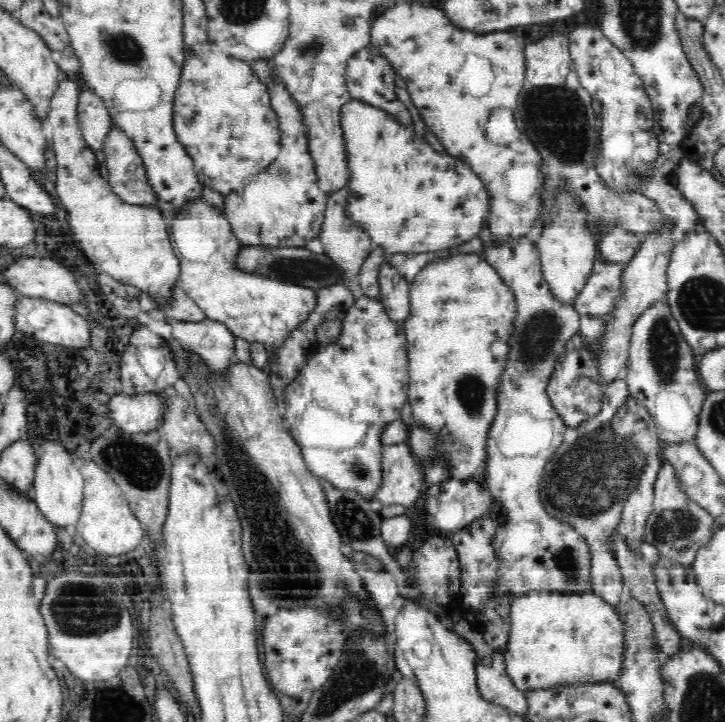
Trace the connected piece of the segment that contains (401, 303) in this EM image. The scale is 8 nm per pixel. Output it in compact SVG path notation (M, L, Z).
M387 264L382 266L379 276L378 299L386 311L387 319L403 329L410 318L410 284Z

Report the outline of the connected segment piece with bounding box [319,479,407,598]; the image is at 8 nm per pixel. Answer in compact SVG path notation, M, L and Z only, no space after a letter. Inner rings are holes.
M320 479L320 487L324 491L324 499L326 499L326 507L328 507L328 514L330 515L330 521L332 525L336 527L336 533L341 539L340 544L351 546L352 550L356 552L370 552L374 556L378 556L382 562L384 562L385 569L388 572L394 572L394 576L398 579L398 584L403 594L406 597L406 577L402 574L402 571L398 568L398 563L394 562L394 557L390 558L388 552L386 552L386 543L382 538L381 524L384 519L380 513L378 507L374 504L364 501L362 497L354 492L340 491L328 482Z

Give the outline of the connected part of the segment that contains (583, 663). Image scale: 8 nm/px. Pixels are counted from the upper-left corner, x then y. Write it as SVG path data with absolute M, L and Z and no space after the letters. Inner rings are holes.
M590 585L572 593L546 590L526 592L513 600L509 619L509 642L504 652L506 670L522 691L567 681L614 682L618 676L619 665L622 664L622 623L618 622L617 606L608 604Z

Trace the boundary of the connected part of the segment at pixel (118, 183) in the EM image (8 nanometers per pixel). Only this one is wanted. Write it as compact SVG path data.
M110 124L103 144L108 185L125 203L150 207L154 193L146 183L146 171L142 167L134 143L116 124Z

